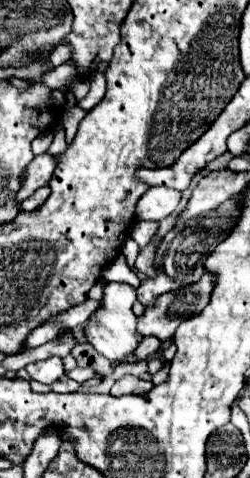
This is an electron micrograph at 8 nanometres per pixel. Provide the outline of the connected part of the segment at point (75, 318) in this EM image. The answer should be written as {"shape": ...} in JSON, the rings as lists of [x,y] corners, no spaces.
{"shape":[[[85,300],[83,304],[79,304],[79,306],[73,306],[71,310],[67,310],[67,312],[63,312],[63,314],[59,314],[57,316],[57,320],[61,320],[61,322],[67,322],[69,324],[69,328],[75,328],[77,324],[83,324],[89,316],[91,316],[91,312],[93,310],[97,310],[97,308],[101,308],[101,300]]]}

